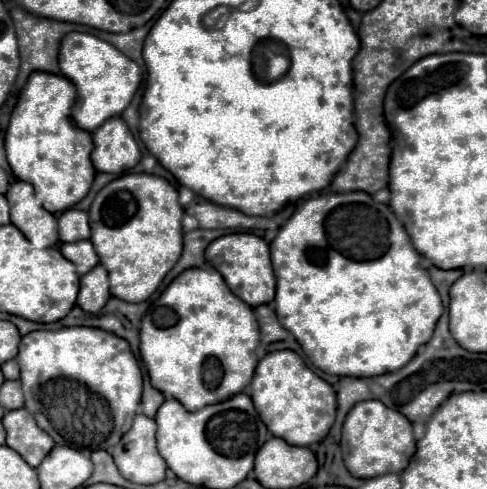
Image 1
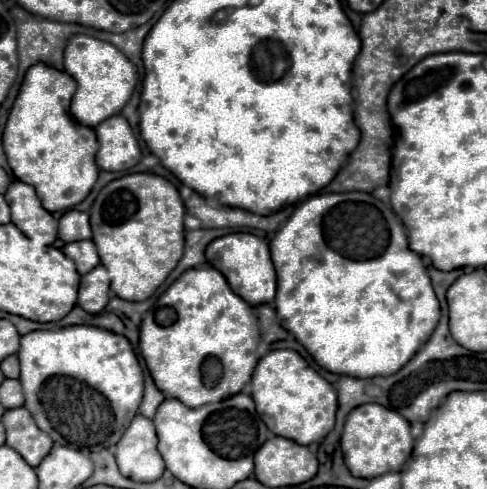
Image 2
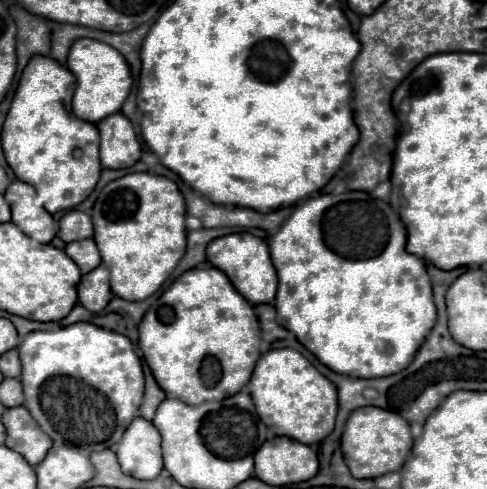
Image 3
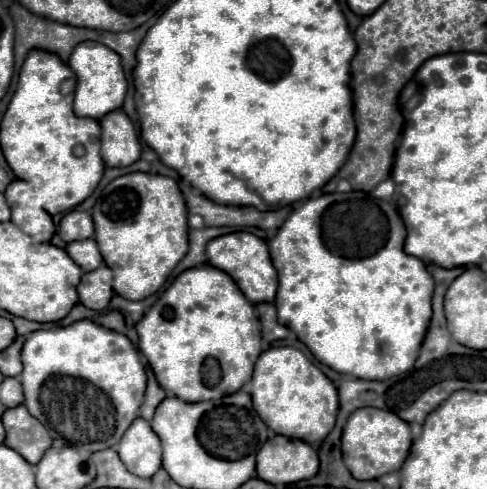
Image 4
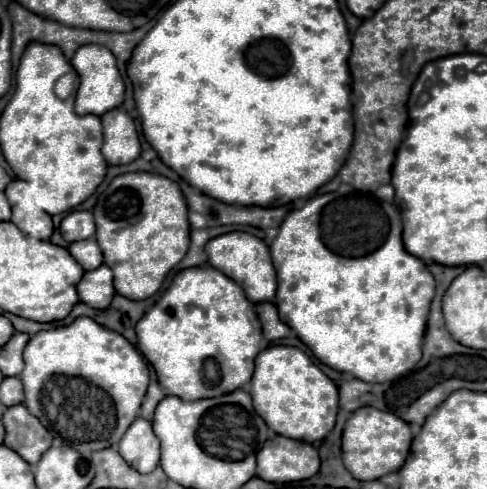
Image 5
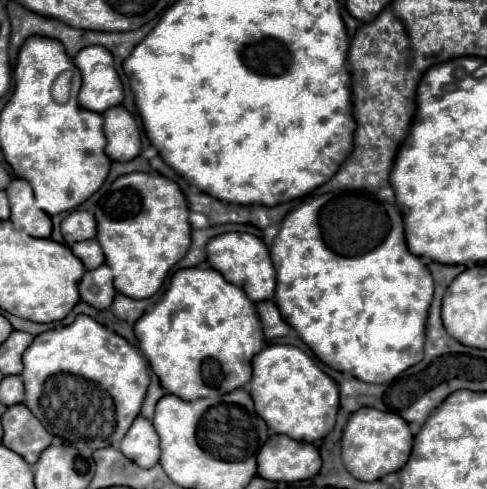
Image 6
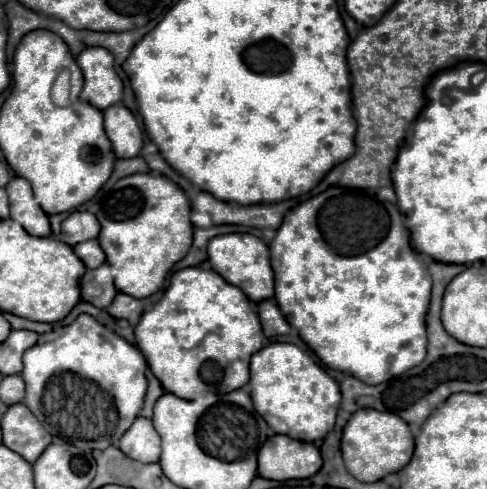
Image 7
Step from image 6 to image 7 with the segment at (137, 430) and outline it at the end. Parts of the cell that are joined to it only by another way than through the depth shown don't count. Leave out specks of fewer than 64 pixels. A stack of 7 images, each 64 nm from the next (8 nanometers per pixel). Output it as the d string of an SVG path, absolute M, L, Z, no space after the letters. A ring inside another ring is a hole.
M138 416L124 434L124 440L120 440L120 450L130 456L132 460L138 460L142 464L158 462L160 458L160 436L152 426L152 420Z

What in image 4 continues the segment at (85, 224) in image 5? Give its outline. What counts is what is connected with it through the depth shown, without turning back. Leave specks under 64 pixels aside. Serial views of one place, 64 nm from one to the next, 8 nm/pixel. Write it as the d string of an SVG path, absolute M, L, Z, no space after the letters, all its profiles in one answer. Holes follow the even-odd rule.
M70 210L70 212L64 214L64 218L60 220L58 236L60 236L64 242L74 242L74 240L92 238L92 236L94 236L92 216L90 216L88 212Z

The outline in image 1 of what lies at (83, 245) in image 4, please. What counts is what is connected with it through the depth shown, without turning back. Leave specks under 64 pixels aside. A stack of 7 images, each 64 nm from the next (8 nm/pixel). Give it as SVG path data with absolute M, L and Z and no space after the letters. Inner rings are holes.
M80 240L80 242L72 242L72 244L62 244L60 252L64 258L68 258L70 262L74 262L76 272L82 276L84 272L92 270L98 264L98 256L92 248L90 240Z

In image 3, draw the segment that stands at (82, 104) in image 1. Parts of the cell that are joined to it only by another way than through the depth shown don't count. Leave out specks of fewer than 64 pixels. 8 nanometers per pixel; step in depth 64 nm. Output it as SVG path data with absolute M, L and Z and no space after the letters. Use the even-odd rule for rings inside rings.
M78 38L70 46L66 68L76 76L78 84L72 100L72 112L76 118L86 120L90 124L98 124L106 116L120 112L132 88L132 74L126 58L116 48L92 38Z

